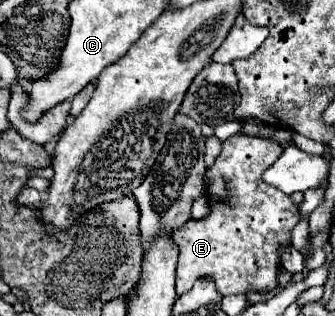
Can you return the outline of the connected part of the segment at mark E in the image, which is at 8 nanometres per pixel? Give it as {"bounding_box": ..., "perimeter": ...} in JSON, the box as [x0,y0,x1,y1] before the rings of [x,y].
{"bounding_box":[173,134,299,296],"perimeter":[[[235,134],[223,142],[223,150],[217,156],[215,164],[207,170],[207,200],[209,200],[209,216],[201,220],[189,220],[187,226],[173,232],[173,240],[179,246],[179,262],[177,262],[177,294],[185,294],[191,290],[195,280],[203,276],[211,276],[215,280],[217,292],[221,296],[227,294],[247,294],[247,292],[271,292],[277,286],[277,270],[281,250],[291,244],[291,232],[299,222],[299,208],[291,200],[289,194],[279,192],[263,182],[265,168],[271,166],[281,156],[281,144],[261,138]]]}

